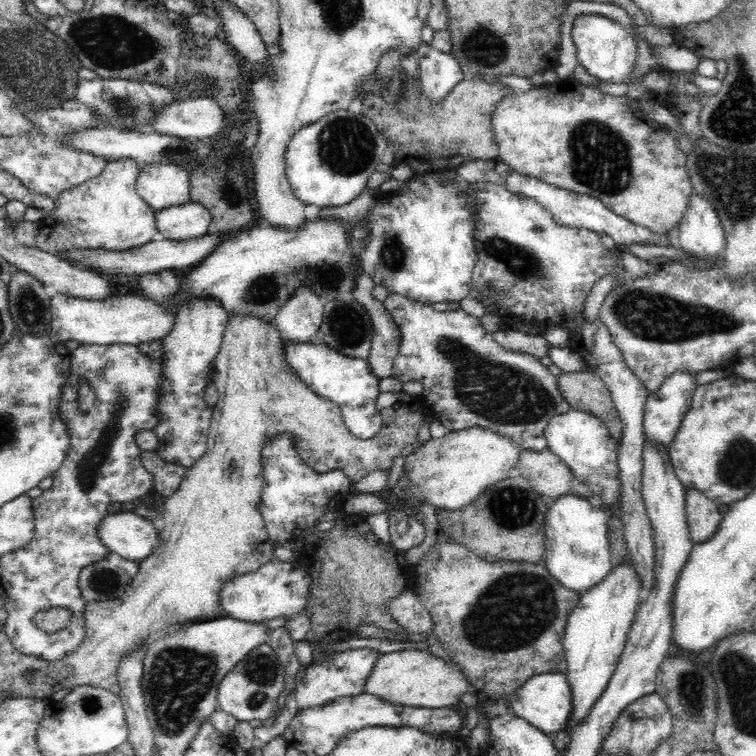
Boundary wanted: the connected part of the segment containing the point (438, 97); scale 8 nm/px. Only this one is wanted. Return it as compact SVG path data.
M424 41L416 48L414 55L418 61L423 94L431 102L444 102L448 92L466 78L454 56Z

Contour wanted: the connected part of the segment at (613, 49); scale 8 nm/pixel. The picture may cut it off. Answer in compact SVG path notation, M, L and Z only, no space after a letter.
M585 14L573 18L571 30L573 43L576 45L577 61L589 75L600 81L610 81L614 84L627 84L636 60L635 35L626 30L620 22L616 22L606 15Z

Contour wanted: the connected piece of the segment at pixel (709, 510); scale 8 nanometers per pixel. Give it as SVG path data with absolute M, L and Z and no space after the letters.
M687 488L685 499L690 538L694 544L706 542L718 530L723 516L716 502L698 489Z

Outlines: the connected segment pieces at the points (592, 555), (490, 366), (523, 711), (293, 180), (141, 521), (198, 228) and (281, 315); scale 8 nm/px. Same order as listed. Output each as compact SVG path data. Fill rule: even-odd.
M560 494L546 501L544 518L546 569L568 590L592 589L614 568L611 564L608 517L605 507L591 498Z
M390 293L384 306L395 320L401 332L398 358L393 362L392 378L400 382L421 382L423 395L431 406L429 414L445 425L445 430L459 431L470 427L484 427L510 437L520 443L523 450L546 450L544 428L549 418L564 414L571 409L569 402L560 394L558 376L550 373L535 355L524 351L510 351L493 339L493 334L482 327L479 318L470 316L461 308L436 311L432 303L423 303L405 296Z
M548 671L532 676L522 687L511 694L507 706L515 716L523 718L544 734L552 736L553 732L560 731L567 726L571 712L574 710L572 688L567 681L567 675L564 671Z
M336 110L326 114L320 120L300 128L289 141L285 153L285 173L292 192L304 204L313 205L315 208L349 204L366 188L367 179L378 168L387 148L387 141L376 129L371 118L352 112L356 110Z
M133 511L106 514L97 536L109 552L132 561L144 561L161 543L158 524Z
M192 202L166 207L155 214L156 226L166 240L192 240L209 232L208 208Z
M298 288L277 312L274 324L282 337L292 341L293 345L307 345L315 342L323 314L320 296L312 288Z

